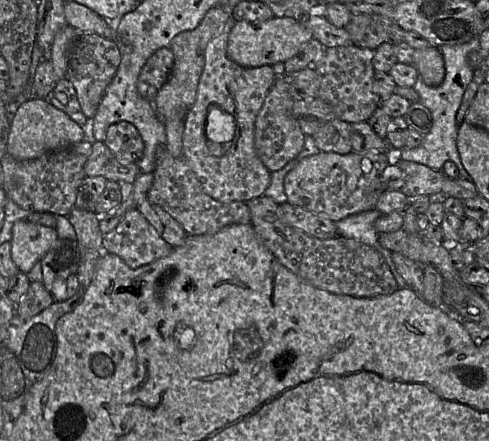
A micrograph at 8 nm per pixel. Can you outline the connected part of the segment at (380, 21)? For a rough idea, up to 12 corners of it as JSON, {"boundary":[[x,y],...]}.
{"boundary":[[352,13],[353,45],[371,50],[405,40],[405,30],[380,14]]}

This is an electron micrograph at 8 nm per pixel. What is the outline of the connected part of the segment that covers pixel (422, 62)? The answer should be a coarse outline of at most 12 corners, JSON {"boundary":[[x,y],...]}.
{"boundary":[[436,46],[415,49],[412,65],[427,86],[445,78]]}

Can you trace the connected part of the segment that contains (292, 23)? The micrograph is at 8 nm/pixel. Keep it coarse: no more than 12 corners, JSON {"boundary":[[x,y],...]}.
{"boundary":[[236,20],[228,57],[285,62],[313,38],[300,20]]}

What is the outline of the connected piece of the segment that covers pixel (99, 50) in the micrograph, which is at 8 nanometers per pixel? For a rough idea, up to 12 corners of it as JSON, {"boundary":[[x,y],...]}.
{"boundary":[[80,33],[65,78],[87,119],[117,72],[119,48]]}

